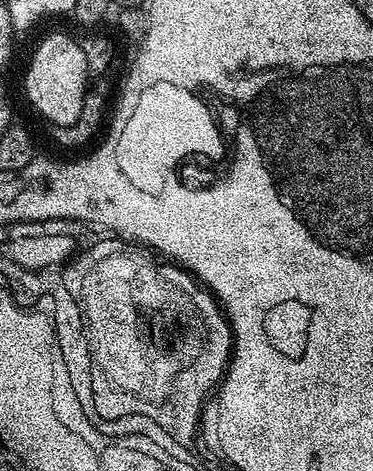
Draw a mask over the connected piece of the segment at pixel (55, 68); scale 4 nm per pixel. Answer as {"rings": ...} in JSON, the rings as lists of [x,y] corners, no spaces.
{"rings":[[[48,35],[36,47],[28,72],[24,75],[24,91],[32,102],[32,107],[49,124],[70,126],[82,113],[85,92],[90,87],[90,74],[86,57],[83,56],[79,42],[68,35]]]}

